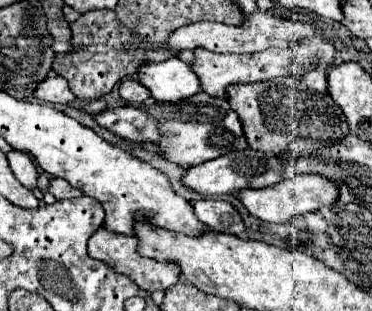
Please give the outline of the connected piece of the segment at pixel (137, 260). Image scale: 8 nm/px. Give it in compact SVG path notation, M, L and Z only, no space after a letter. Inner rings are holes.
M100 227L88 241L88 255L100 261L106 261L108 265L112 265L118 273L128 275L140 289L154 293L154 291L166 291L168 287L172 287L174 283L178 283L180 277L180 269L178 265L174 265L172 261L160 263L156 259L148 259L142 257L138 253L138 239L134 235L118 235L114 231L108 231L106 227Z

